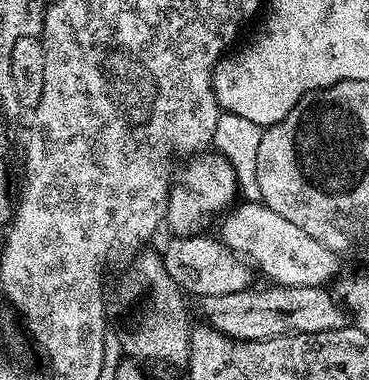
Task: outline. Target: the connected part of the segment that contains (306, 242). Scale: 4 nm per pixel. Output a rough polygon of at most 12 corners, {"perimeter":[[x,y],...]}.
{"perimeter":[[241,201],[219,240],[277,286],[324,286],[341,255],[263,201]]}

